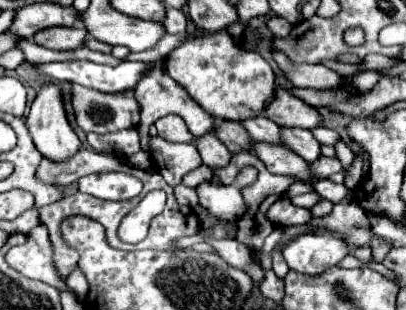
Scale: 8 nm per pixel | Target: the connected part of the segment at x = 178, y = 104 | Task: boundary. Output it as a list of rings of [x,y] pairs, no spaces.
[[[162,61],[154,63],[152,71],[148,71],[146,77],[136,85],[134,95],[136,95],[136,101],[140,105],[140,127],[138,127],[138,133],[142,137],[142,149],[144,151],[146,151],[146,143],[148,143],[146,135],[148,135],[150,125],[154,125],[154,121],[158,121],[160,117],[170,115],[170,113],[180,115],[186,121],[186,125],[188,125],[188,129],[190,129],[190,133],[194,137],[202,137],[206,133],[214,133],[214,127],[216,127],[214,117],[204,113],[204,109],[200,109],[200,105],[196,105],[196,101],[192,101],[192,97],[188,97],[188,93],[184,93],[184,89],[180,89],[180,85],[176,85],[176,81],[172,81],[172,77],[168,77],[168,73],[164,73]]]

